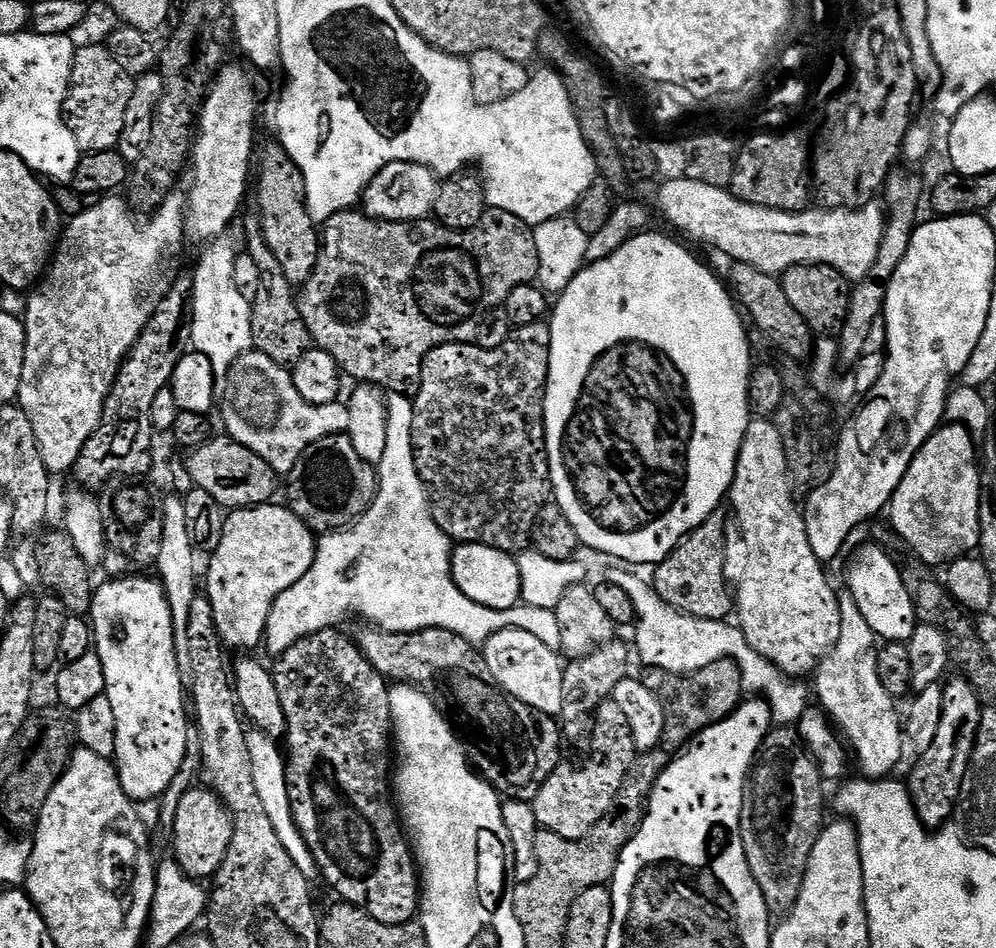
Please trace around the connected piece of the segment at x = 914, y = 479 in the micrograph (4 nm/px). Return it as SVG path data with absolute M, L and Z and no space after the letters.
M945 423L918 450L910 470L887 506L890 527L900 535L903 547L929 566L947 566L953 560L975 553L980 546L978 502L980 465L978 444L962 424Z

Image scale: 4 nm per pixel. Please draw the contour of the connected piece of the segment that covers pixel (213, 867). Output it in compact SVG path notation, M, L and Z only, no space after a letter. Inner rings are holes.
M193 786L178 805L177 816L170 823L172 852L176 864L194 880L215 877L226 858L232 841L232 815L223 802L203 786Z

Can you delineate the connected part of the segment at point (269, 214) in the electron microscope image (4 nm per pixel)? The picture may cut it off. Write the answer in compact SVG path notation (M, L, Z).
M272 142L264 148L264 157L259 157L260 177L255 177L256 208L262 226L262 234L266 238L266 246L278 258L278 266L286 274L286 278L294 286L303 286L320 257L322 236L318 226L310 218L306 202L306 182L298 170L298 166L286 154L279 142Z

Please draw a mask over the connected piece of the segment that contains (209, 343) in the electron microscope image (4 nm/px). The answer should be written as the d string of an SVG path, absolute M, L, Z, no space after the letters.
M217 238L207 245L208 248L200 256L196 264L196 276L191 277L192 282L192 334L190 344L193 349L206 358L210 358L210 366L214 366L214 374L217 378L227 377L232 364L244 352L253 351L252 342L252 301L242 298L238 286L234 286L234 262L238 252L227 244L227 239Z

